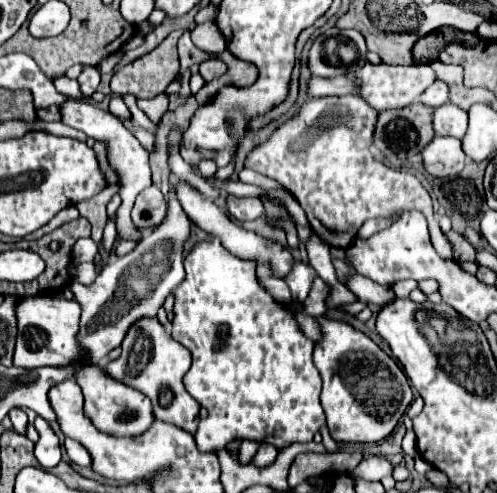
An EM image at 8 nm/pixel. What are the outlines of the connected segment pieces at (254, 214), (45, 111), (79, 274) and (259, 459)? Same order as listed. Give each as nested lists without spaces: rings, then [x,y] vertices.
[[[231,196],[231,202],[233,202],[233,208],[229,208],[229,210],[233,210],[233,218],[241,220],[241,222],[243,220],[255,220],[265,210],[261,200],[257,200],[257,198],[235,198],[235,196]]]
[[[52,105],[36,111],[39,119],[47,122],[60,121],[61,113],[58,105]]]
[[[82,263],[74,266],[74,276],[82,284],[92,284],[97,277],[93,263]]]
[[[261,444],[259,450],[255,452],[255,456],[251,458],[251,464],[257,468],[265,468],[269,464],[273,464],[277,458],[277,448],[271,444]]]

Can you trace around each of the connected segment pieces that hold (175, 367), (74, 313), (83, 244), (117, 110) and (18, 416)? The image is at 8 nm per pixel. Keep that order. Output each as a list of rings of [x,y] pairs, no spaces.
[[[139,320],[139,324],[135,324],[135,328],[131,328],[123,340],[123,354],[109,364],[101,364],[109,378],[143,392],[151,400],[155,420],[195,434],[199,424],[199,404],[187,394],[183,386],[183,376],[187,374],[189,366],[191,354],[187,354],[187,350],[175,342],[157,320]]]
[[[52,295],[21,298],[15,308],[17,316],[17,344],[13,364],[19,368],[39,368],[39,366],[61,366],[79,360],[81,350],[75,344],[75,334],[79,326],[79,304],[75,300]]]
[[[79,238],[73,246],[75,262],[93,262],[95,254],[97,254],[97,244],[93,238]]]
[[[111,98],[111,114],[113,116],[117,116],[117,118],[121,118],[121,120],[131,120],[131,112],[129,112],[129,108],[125,106],[125,102],[123,100],[117,100],[117,98]]]
[[[11,408],[9,412],[9,418],[13,422],[13,428],[21,434],[25,434],[25,426],[27,426],[27,414],[21,410],[21,408]]]

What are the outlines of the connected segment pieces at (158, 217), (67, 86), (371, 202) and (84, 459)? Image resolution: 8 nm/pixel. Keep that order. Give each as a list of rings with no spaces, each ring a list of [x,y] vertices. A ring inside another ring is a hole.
[[[151,184],[137,196],[131,218],[137,228],[151,228],[151,226],[163,222],[165,212],[167,212],[167,202],[165,202],[161,190]]]
[[[61,76],[55,80],[55,88],[61,92],[61,94],[67,94],[71,98],[81,98],[81,92],[79,92],[79,84],[77,80],[69,80],[67,76]]]
[[[355,94],[311,98],[269,140],[247,154],[245,168],[265,174],[289,190],[305,210],[313,232],[329,246],[342,249],[351,246],[359,228],[369,218],[389,216],[395,210],[419,210],[429,222],[435,252],[445,260],[453,258],[451,244],[433,218],[431,198],[421,182],[413,174],[391,170],[371,156],[369,146],[375,116],[377,112]]]
[[[67,438],[67,440],[65,440],[65,450],[67,450],[69,458],[71,458],[75,464],[91,468],[91,462],[93,462],[93,460],[91,460],[91,454],[89,454],[89,452],[79,444],[79,442]]]

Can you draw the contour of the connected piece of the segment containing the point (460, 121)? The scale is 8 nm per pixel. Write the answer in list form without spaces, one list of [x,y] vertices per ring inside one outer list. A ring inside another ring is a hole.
[[[443,104],[433,112],[433,130],[437,136],[453,136],[461,138],[467,130],[467,112],[459,106]]]

